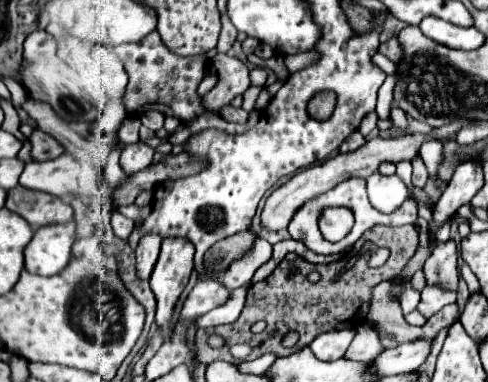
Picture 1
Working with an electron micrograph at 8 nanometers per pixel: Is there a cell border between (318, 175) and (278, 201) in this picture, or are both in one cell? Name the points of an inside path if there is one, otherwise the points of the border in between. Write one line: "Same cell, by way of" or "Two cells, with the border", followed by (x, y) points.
Same cell, by way of (292, 187)

